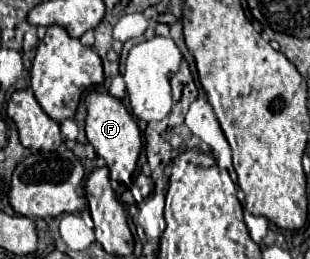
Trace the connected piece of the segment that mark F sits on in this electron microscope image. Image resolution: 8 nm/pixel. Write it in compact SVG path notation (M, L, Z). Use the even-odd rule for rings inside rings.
M91 91L85 97L85 105L87 105L87 125L85 125L87 139L95 147L97 155L105 159L105 163L107 163L107 167L111 171L111 179L113 181L131 179L131 175L133 175L133 171L137 167L141 145L143 145L137 121L129 115L129 111L121 103L121 99L109 95L109 93Z

